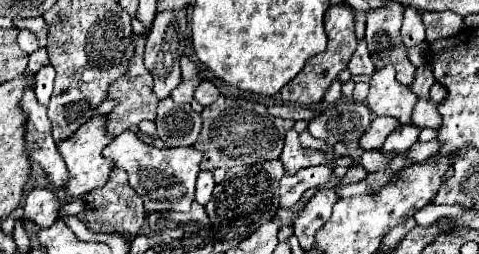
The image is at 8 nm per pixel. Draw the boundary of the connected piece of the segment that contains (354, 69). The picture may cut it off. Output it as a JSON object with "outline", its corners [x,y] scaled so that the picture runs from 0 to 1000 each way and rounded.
{"outline":[[[762,154],[749,161],[749,177],[745,177],[745,193],[741,193],[741,209],[729,240],[729,280],[733,280],[733,295],[754,295],[754,287],[779,287],[783,280],[779,248],[775,248],[775,224],[770,224],[770,193],[762,177]]]}

